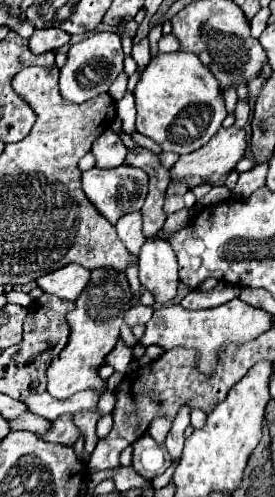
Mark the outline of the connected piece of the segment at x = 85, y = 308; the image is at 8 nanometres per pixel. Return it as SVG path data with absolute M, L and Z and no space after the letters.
M93 269L91 279L83 293L75 301L75 309L67 315L67 323L71 327L69 345L51 361L51 367L47 369L47 393L57 399L65 399L75 395L83 389L105 389L107 381L103 381L97 375L97 367L103 363L105 355L115 347L115 341L119 341L119 327L123 323L123 315L133 305L133 293L129 287L129 281L125 273L119 273L115 269Z

